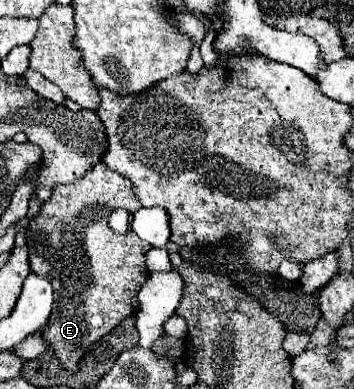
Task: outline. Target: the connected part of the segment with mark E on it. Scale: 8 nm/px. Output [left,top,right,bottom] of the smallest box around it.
[27,163,149,373]

